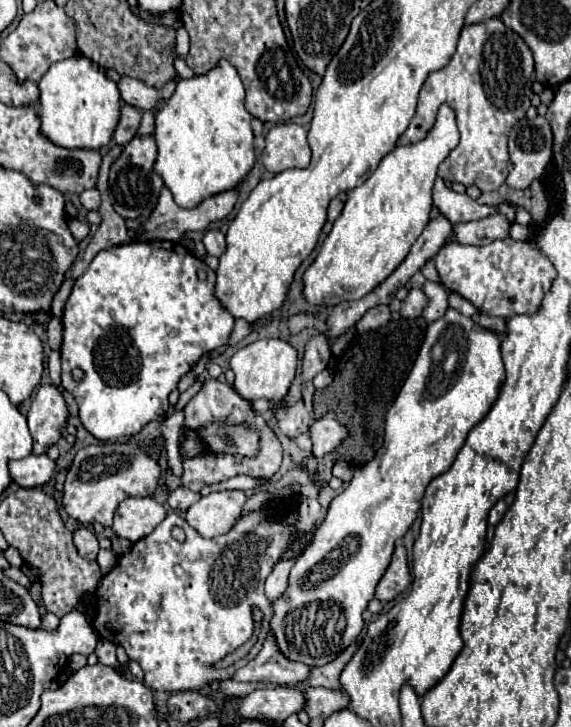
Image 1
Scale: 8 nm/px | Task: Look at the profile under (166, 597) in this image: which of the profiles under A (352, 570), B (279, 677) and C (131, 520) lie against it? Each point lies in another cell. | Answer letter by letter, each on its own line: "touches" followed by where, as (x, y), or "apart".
A: touches (306, 546)
B: touches (254, 656)
C: touches (153, 529)

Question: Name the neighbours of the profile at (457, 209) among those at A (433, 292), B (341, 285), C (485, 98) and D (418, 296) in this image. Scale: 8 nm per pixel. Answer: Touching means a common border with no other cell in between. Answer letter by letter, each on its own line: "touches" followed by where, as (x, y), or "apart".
A: apart
B: touches (432, 190)
C: touches (443, 180)
D: apart

